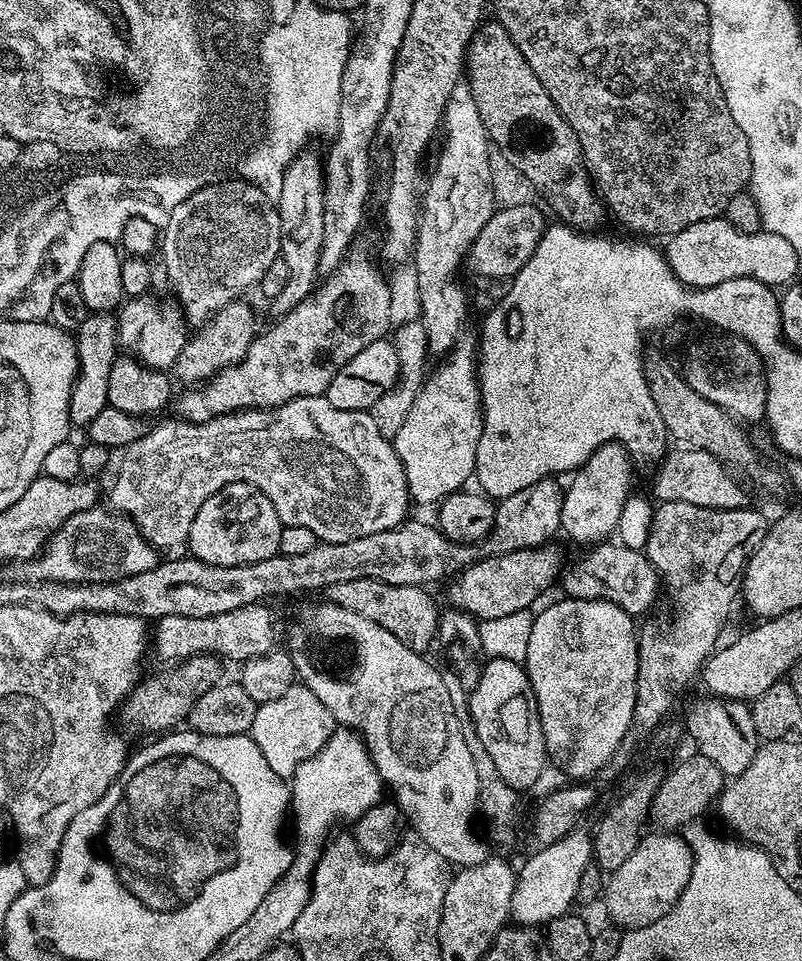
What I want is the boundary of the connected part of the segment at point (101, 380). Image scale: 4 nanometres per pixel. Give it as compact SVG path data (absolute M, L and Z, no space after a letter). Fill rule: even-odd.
M92 312L74 332L80 371L76 373L76 384L70 394L68 418L73 425L87 426L104 408L109 407L110 366L114 366L121 347L117 317L109 312Z

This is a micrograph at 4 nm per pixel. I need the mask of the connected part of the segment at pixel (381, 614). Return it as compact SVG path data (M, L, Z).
M355 580L354 582L338 582L327 589L329 601L346 610L354 610L354 614L362 614L362 618L370 618L378 626L390 630L394 638L398 638L408 648L423 653L424 648L433 647L437 639L438 607L427 596L423 587L394 586L383 584L377 580Z

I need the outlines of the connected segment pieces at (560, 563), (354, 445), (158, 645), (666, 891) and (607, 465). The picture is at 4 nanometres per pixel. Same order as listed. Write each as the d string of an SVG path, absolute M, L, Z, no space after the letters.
M553 546L514 550L501 556L486 556L469 564L455 577L448 588L451 607L475 617L477 621L506 618L515 612L531 609L532 603L551 586L559 581L566 560Z
M327 395L323 396L303 396L294 398L277 408L266 408L263 410L252 410L247 413L248 424L240 428L240 433L235 436L228 432L228 420L217 419L215 422L206 424L193 424L190 420L171 418L165 424L149 427L148 432L142 438L138 438L133 444L129 444L123 449L124 461L120 464L120 473L116 476L116 481L112 484L112 504L115 511L136 521L140 527L140 533L151 542L152 547L157 550L163 548L176 548L183 545L190 534L190 526L194 526L194 514L202 510L202 502L210 498L210 494L218 494L228 484L233 484L239 480L246 480L249 484L258 486L274 502L276 513L281 525L306 526L306 530L314 530L317 541L329 544L330 542L350 542L350 538L366 538L366 534L378 534L382 530L390 530L403 524L409 515L408 504L410 497L408 494L408 483L404 477L404 467L398 458L393 441L381 432L380 427L374 422L371 411L347 412L338 410L328 401Z
M261 602L230 610L226 614L214 614L210 618L163 616L154 624L154 652L156 648L157 658L165 660L168 666L205 654L215 654L225 661L267 657L277 647L276 616L268 607L267 603Z
M668 830L653 831L653 836L644 836L635 841L634 847L620 863L611 869L603 891L603 903L608 903L608 920L623 930L641 928L653 924L667 914L678 902L678 898L686 890L692 877L692 845L687 839L683 840L680 834L673 834Z
M611 442L597 446L594 454L590 454L586 463L577 468L569 479L573 480L566 484L564 501L560 507L563 535L568 535L580 544L588 544L584 546L595 546L607 541L615 533L623 503L633 491L632 467L634 461L623 444Z

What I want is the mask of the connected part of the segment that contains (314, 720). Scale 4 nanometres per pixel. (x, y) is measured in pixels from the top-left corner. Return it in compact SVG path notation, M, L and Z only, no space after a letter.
M297 682L286 690L286 694L282 694L282 698L274 698L274 702L257 707L250 735L258 750L262 750L262 758L266 758L270 770L279 776L291 778L302 762L314 758L314 754L326 746L337 727L336 719L330 710L326 710L326 706L322 706L322 702L318 702L314 690Z

